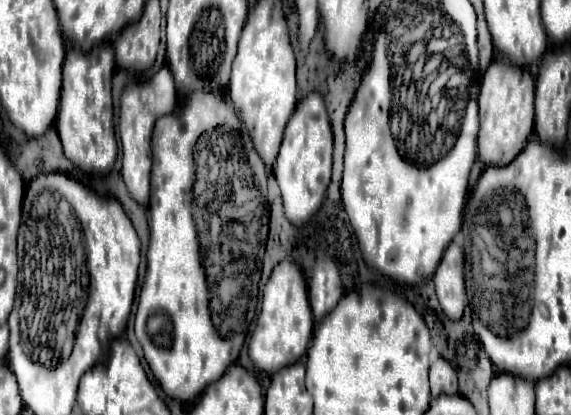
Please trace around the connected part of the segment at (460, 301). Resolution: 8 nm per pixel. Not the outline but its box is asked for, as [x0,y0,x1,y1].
[435,242,467,320]

